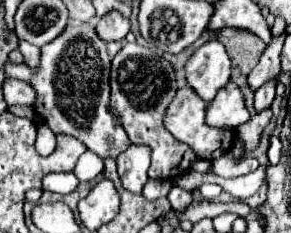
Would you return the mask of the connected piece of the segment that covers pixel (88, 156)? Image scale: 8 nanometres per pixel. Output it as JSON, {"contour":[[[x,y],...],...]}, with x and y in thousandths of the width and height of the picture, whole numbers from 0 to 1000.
{"contour":[[[296,648],[296,657],[268,682],[268,700],[261,700],[261,717],[254,717],[247,742],[254,742],[275,777],[316,777],[323,760],[344,751],[344,734],[351,734],[351,682],[344,682],[337,665],[323,665],[316,648]]]}

